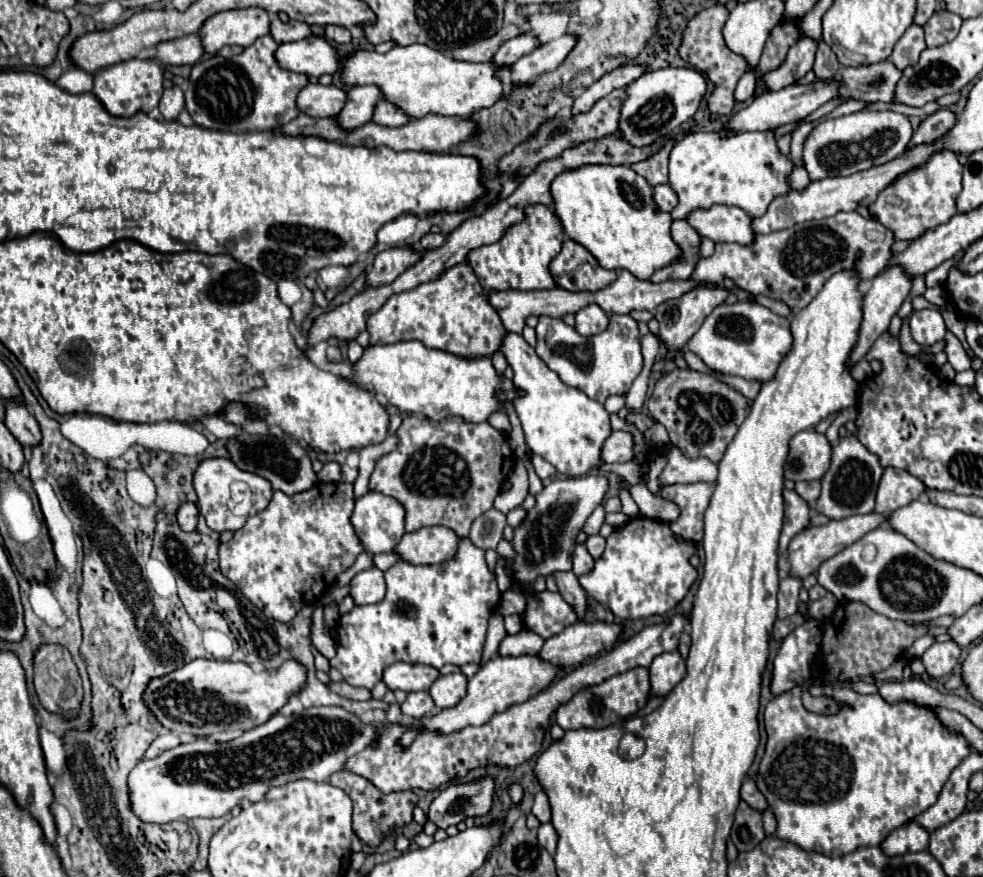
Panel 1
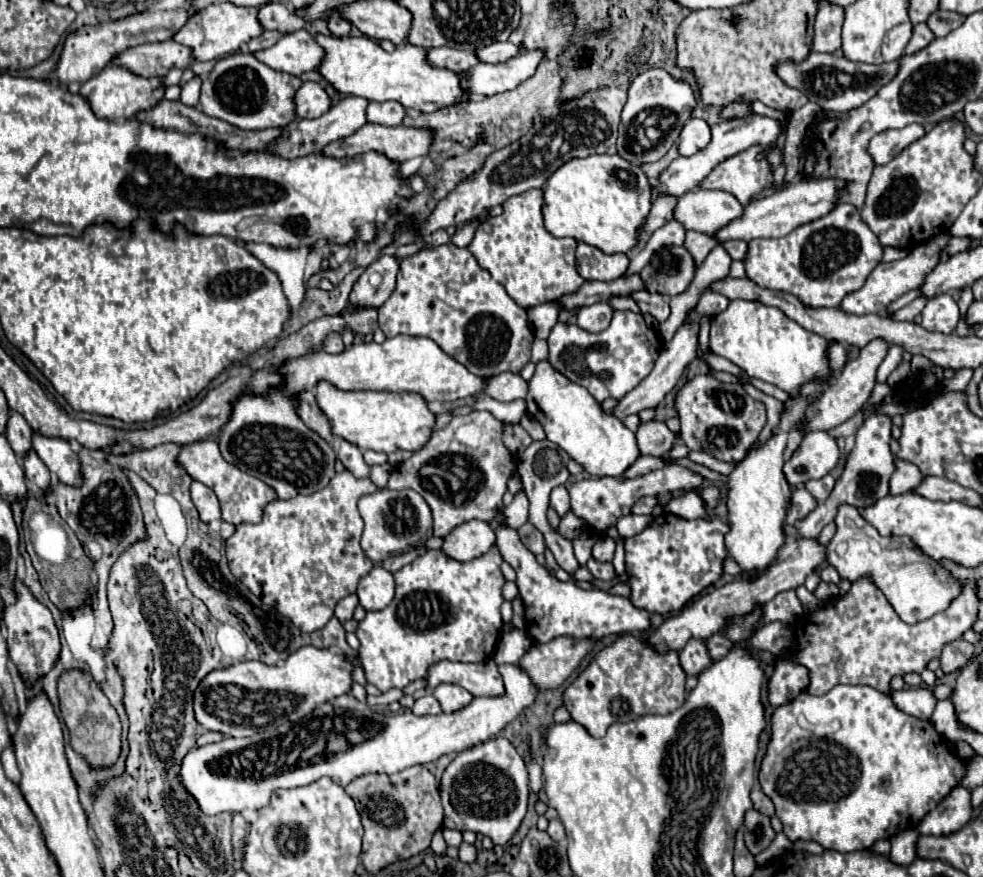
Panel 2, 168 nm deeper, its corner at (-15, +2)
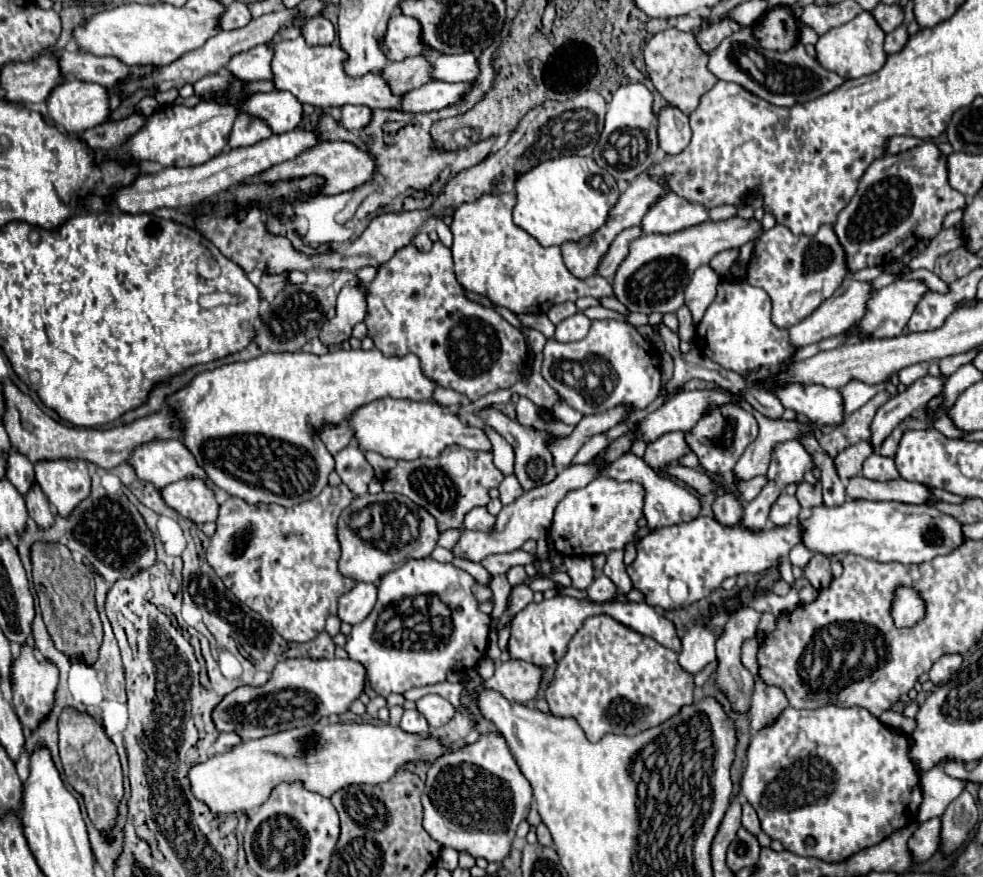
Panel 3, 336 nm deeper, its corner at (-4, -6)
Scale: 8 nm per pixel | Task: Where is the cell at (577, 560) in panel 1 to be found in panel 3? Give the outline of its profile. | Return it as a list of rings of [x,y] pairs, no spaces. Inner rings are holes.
[[[604,574],[596,576],[594,582],[586,588],[586,600],[592,602],[592,604],[608,604],[608,602],[614,602],[616,594],[618,592],[616,592],[614,582],[608,576],[604,576]]]

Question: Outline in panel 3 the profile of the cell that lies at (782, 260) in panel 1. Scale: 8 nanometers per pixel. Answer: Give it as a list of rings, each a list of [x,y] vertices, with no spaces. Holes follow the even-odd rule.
[[[774,226],[758,236],[754,256],[748,262],[746,280],[768,292],[774,326],[790,328],[830,298],[846,274],[844,248],[840,246],[832,226],[822,226],[814,236],[796,236],[786,226]]]

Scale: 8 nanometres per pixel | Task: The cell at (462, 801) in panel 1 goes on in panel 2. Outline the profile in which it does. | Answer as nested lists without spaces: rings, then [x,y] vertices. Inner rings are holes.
[[[493,738],[475,748],[463,750],[445,770],[441,780],[441,802],[445,810],[445,828],[453,830],[473,830],[477,834],[489,836],[495,844],[505,844],[519,828],[525,812],[527,812],[527,798],[529,798],[529,778],[523,758],[511,746],[507,738]]]

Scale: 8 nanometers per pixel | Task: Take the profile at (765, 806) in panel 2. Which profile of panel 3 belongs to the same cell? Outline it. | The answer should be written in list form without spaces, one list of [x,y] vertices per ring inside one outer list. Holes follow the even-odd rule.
[[[746,802],[742,808],[742,828],[746,828],[750,834],[758,834],[760,832],[760,822],[756,816],[756,810]]]

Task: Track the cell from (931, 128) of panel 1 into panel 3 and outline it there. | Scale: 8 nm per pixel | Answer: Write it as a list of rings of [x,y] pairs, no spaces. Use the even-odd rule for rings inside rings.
[[[924,142],[896,156],[886,154],[872,162],[858,184],[858,192],[840,210],[834,228],[846,252],[848,272],[868,266],[886,266],[914,248],[920,240],[930,240],[942,230],[946,214],[962,208],[966,196],[948,186],[946,156],[934,142]]]

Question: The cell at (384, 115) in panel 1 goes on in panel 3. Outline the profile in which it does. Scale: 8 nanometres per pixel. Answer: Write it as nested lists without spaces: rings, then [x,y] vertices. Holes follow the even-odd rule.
[[[342,106],[338,124],[346,130],[360,130],[368,124],[368,118],[372,118],[372,110],[368,110],[368,106]]]

